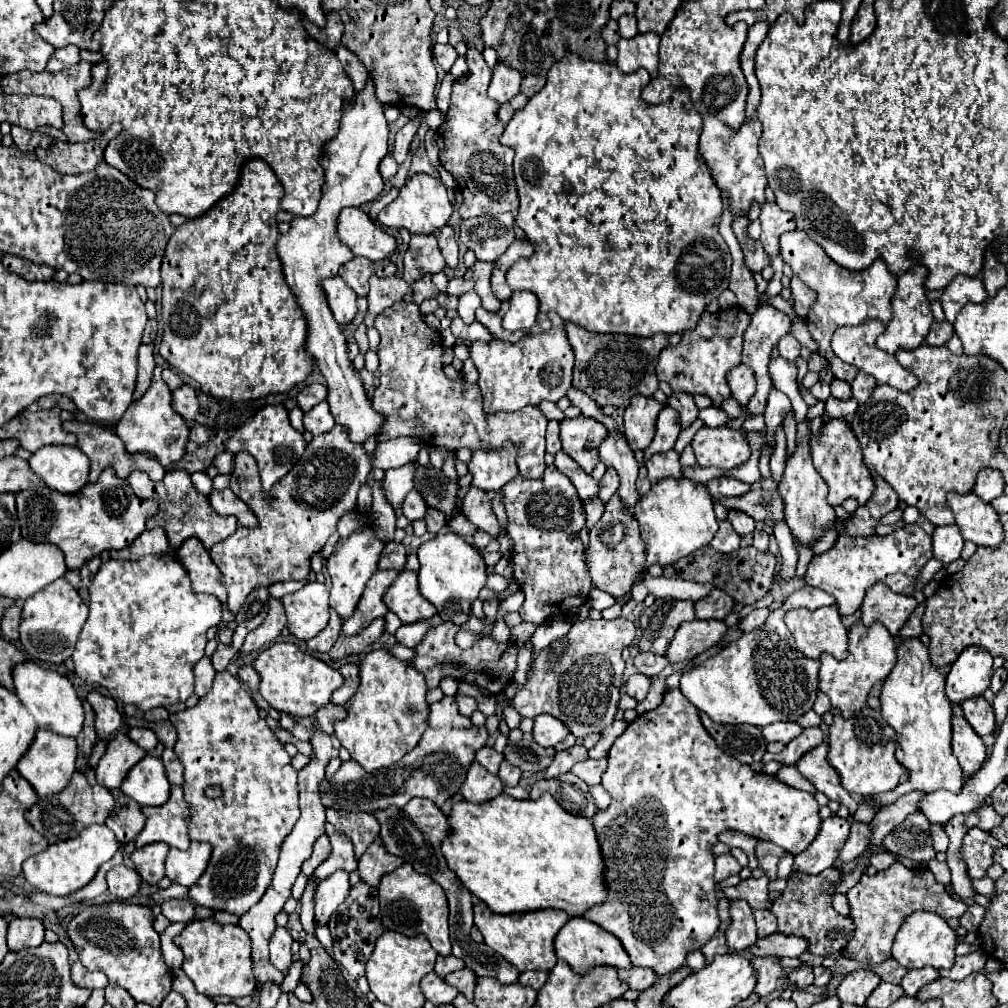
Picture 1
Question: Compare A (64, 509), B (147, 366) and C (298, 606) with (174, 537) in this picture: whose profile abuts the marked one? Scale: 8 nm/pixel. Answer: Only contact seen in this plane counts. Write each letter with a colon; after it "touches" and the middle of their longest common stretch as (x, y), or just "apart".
A: touches (144, 498)
B: apart
C: apart

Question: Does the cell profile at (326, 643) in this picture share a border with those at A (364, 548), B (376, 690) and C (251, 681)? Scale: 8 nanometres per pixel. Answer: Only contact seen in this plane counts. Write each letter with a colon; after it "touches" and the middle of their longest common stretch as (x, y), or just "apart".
A: touches (337, 614)
B: apart
C: apart

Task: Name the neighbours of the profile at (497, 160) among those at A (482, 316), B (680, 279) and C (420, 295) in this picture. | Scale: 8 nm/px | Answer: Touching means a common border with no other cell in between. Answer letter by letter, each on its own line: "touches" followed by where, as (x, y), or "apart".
A: apart
B: touches (512, 167)
C: apart

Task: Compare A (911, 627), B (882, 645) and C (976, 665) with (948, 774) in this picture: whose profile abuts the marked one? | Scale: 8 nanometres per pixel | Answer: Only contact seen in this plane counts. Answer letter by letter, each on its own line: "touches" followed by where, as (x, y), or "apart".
A: touches (909, 638)
B: touches (895, 662)
C: touches (944, 690)

